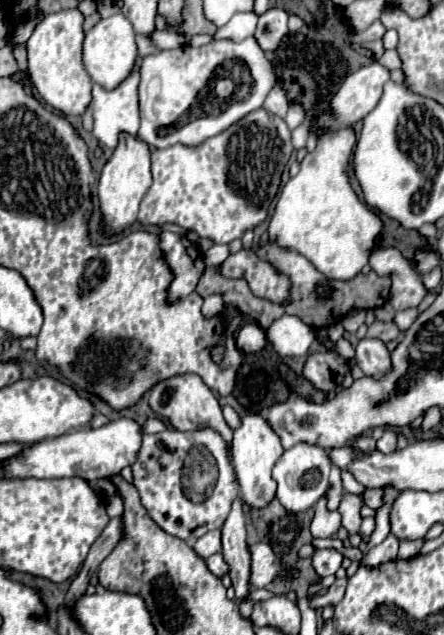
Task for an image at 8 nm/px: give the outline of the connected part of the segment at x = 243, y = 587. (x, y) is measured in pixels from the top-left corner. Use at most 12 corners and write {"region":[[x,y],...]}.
{"region":[[241,498],[225,520],[223,556],[229,564],[235,600],[249,588],[251,554],[245,542]]}

